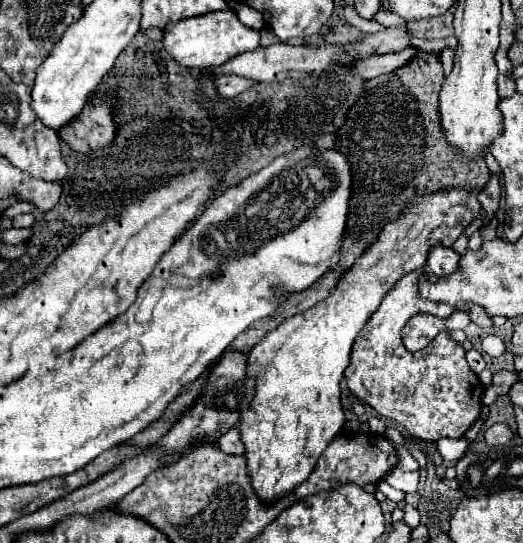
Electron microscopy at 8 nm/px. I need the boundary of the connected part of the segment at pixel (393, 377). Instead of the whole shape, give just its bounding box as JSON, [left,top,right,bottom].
[345,271,483,441]

